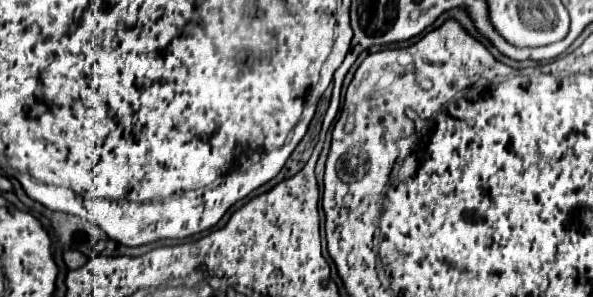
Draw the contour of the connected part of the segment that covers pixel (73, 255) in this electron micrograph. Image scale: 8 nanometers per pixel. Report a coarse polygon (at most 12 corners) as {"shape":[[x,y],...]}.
{"shape":[[64,250],[68,269],[77,269],[88,260],[78,250]]}

